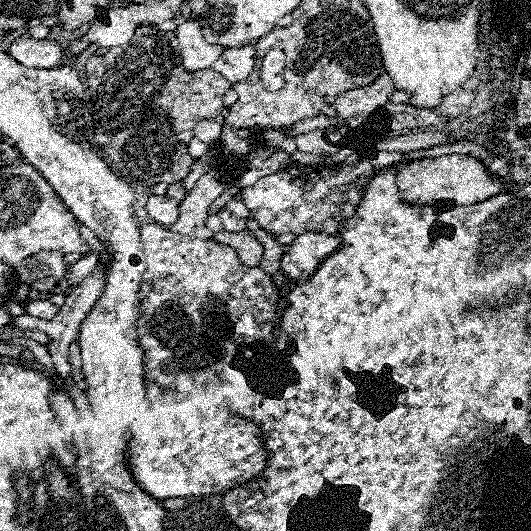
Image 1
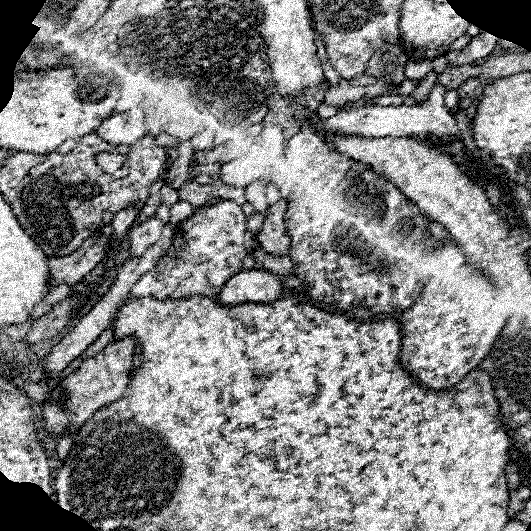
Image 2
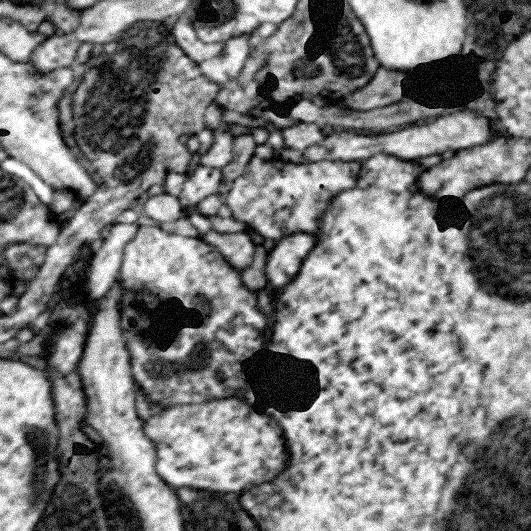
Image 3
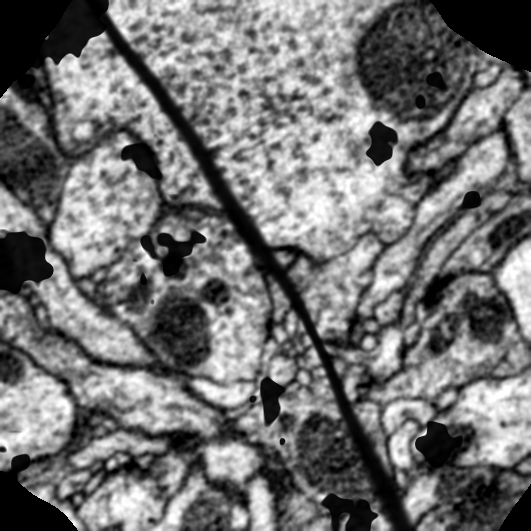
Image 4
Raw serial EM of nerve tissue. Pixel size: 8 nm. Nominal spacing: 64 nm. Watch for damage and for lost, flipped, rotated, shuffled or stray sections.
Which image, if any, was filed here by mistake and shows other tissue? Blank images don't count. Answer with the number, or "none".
none

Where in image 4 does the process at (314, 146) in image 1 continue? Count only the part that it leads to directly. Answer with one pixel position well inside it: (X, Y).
(387, 313)

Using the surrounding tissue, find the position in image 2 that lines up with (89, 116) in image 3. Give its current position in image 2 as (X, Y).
(228, 34)

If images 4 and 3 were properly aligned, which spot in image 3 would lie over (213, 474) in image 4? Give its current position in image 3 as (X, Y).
(43, 214)

